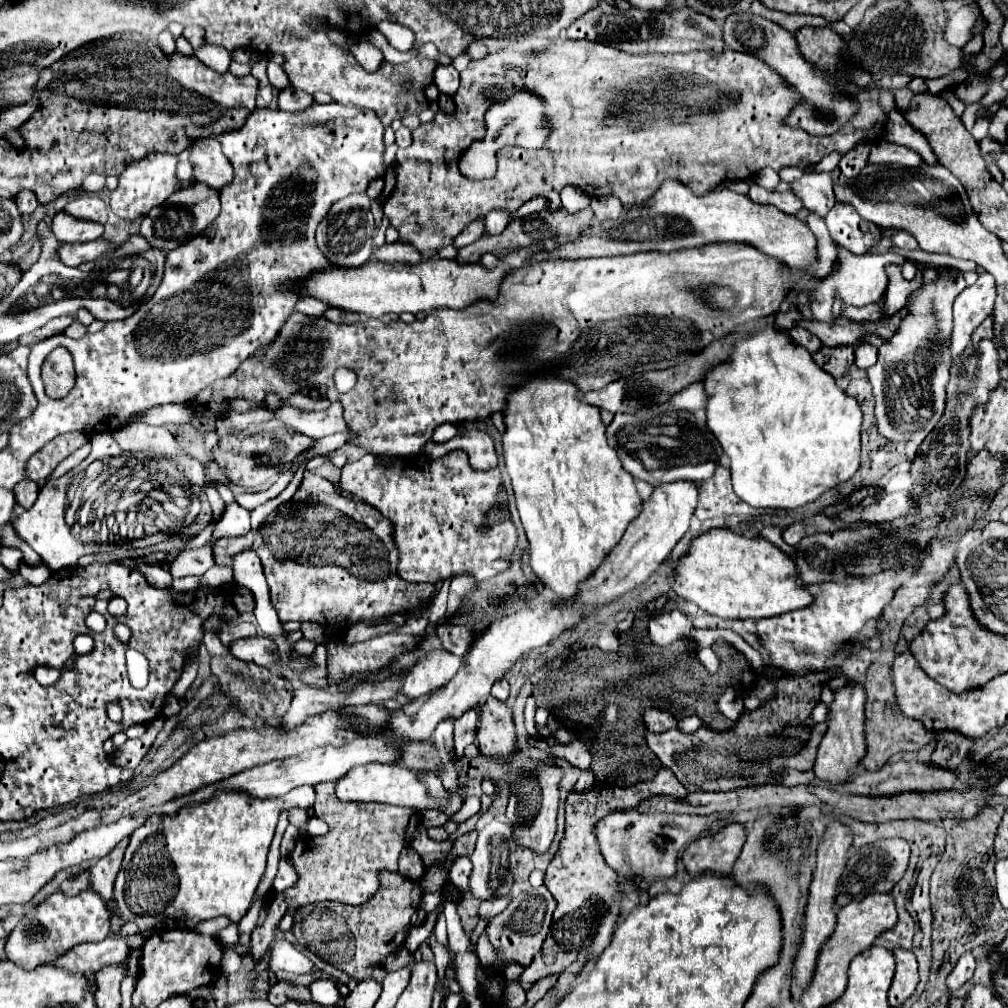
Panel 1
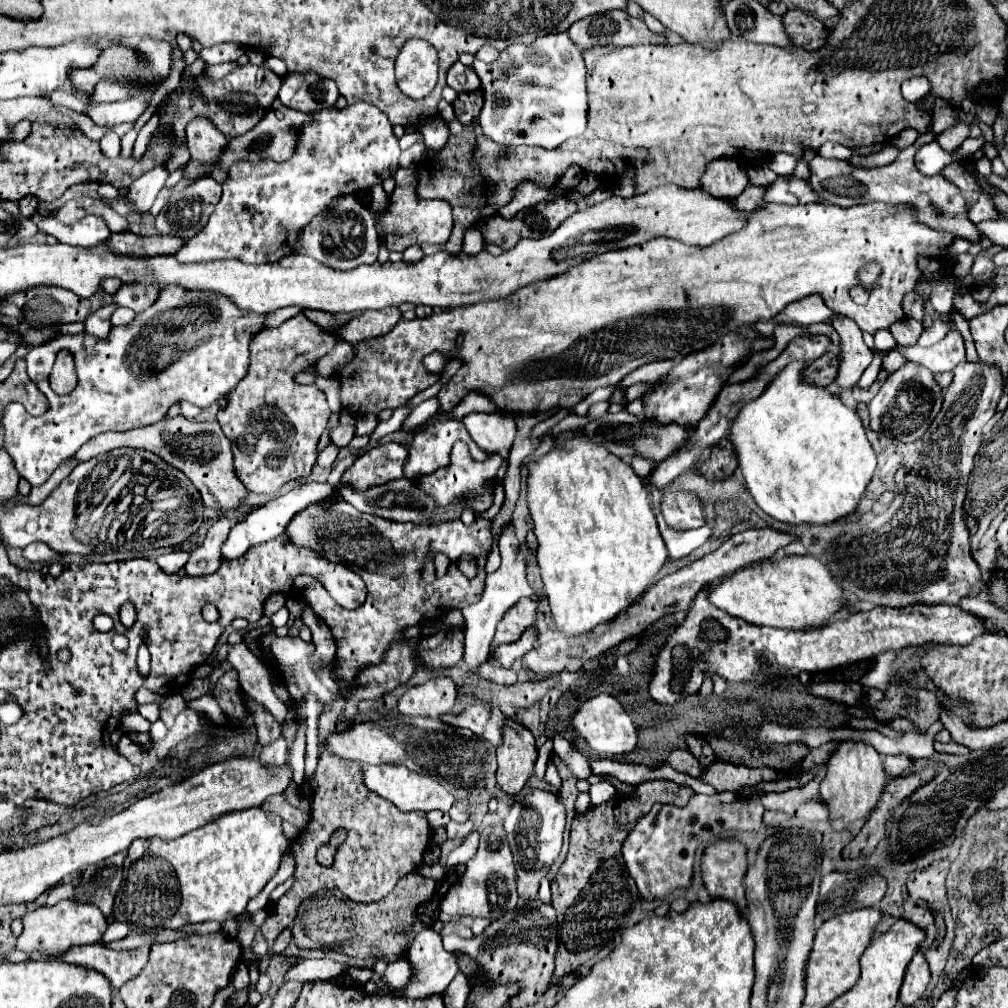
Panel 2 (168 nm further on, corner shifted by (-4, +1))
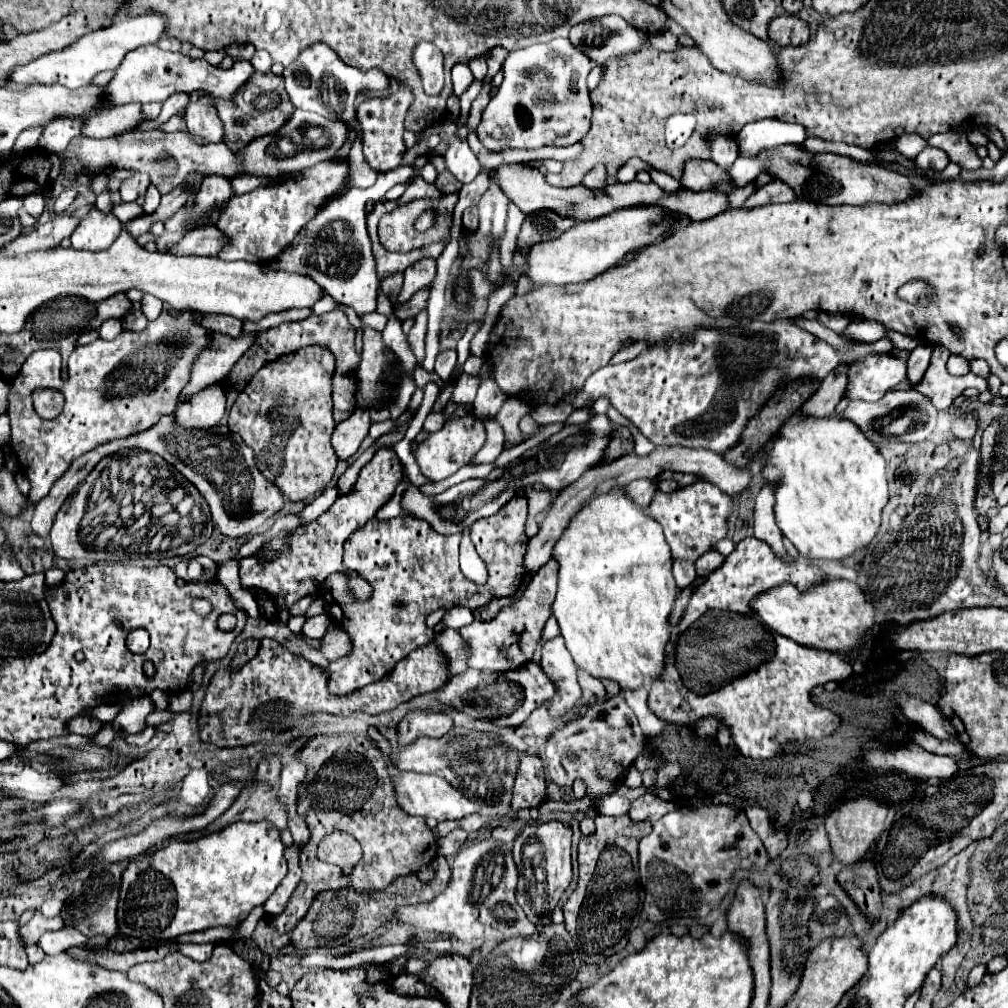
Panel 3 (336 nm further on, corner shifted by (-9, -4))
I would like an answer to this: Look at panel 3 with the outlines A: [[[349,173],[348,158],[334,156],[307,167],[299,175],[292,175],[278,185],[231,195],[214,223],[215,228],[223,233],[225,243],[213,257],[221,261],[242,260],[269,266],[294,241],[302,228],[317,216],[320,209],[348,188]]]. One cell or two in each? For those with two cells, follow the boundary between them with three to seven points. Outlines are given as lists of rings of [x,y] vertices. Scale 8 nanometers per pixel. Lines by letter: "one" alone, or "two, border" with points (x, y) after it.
A: one

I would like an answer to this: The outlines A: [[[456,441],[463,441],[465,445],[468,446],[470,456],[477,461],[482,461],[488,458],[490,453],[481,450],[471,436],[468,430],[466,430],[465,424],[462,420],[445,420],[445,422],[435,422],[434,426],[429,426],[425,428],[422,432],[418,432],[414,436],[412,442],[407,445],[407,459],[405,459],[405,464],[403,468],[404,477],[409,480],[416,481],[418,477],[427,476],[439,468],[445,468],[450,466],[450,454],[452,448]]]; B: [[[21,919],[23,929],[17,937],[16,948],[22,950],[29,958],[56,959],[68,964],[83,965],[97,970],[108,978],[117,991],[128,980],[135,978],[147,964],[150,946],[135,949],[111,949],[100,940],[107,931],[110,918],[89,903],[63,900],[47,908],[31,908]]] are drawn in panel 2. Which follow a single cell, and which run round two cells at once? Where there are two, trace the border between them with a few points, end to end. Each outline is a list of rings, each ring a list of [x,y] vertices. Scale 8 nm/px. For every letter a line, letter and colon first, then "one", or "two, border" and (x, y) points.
A: one
B: two, border (99, 941), (72, 946), (58, 954), (44, 954), (41, 956)

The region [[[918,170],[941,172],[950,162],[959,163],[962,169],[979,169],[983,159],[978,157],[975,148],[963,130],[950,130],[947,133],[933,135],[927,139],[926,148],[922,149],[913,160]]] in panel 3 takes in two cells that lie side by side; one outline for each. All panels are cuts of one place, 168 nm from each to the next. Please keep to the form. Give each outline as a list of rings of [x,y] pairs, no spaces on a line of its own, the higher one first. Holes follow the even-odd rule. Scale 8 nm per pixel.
[[[950,130],[947,133],[933,135],[927,139],[927,146],[943,149],[950,162],[959,163],[962,169],[979,169],[983,166],[983,159],[978,157],[975,148],[963,130]]]
[[[926,146],[916,155],[913,162],[918,170],[941,172],[948,166],[950,159],[943,149]]]

